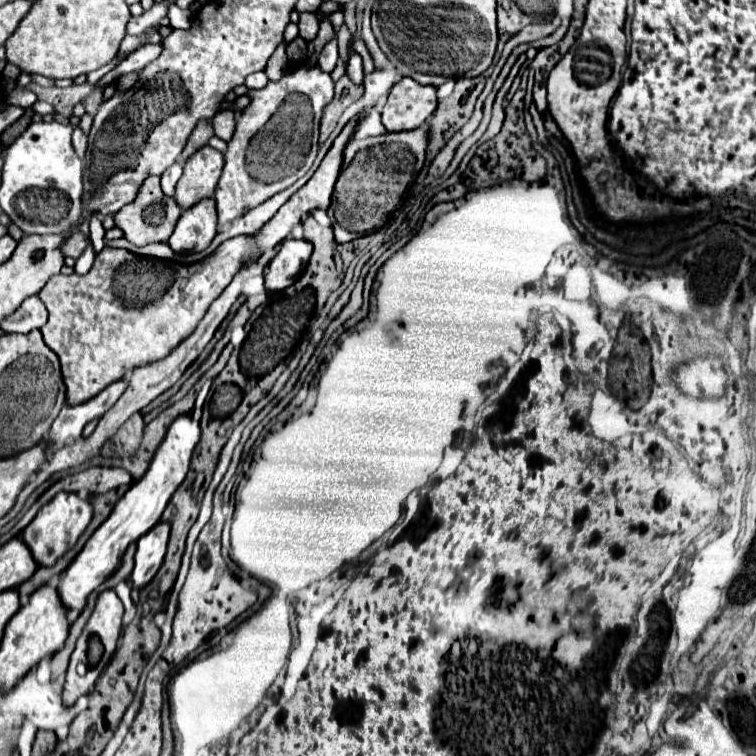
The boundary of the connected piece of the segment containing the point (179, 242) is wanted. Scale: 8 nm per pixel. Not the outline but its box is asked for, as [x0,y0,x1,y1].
[168,199,216,253]

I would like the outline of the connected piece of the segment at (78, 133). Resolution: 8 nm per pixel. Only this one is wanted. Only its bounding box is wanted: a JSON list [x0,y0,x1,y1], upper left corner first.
[72,127,86,157]

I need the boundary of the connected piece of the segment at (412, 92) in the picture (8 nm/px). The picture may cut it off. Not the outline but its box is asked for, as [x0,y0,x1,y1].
[382,77,436,131]

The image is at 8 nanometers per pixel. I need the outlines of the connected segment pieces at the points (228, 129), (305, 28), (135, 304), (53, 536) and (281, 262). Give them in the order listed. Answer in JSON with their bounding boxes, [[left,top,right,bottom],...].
[[212,109,236,141],[298,12,318,41],[38,123,354,405],[22,493,92,567],[266,239,312,291]]

